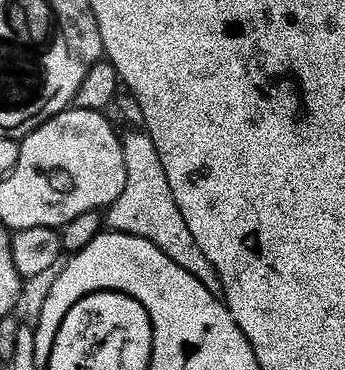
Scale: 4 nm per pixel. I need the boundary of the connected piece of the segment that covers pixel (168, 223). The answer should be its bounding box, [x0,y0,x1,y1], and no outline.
[106,129,221,293]

